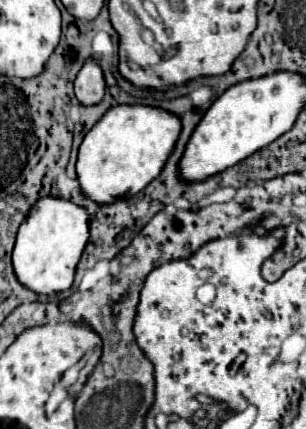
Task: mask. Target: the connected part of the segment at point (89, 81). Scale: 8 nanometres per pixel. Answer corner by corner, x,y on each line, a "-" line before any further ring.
87,60
85,66
79,70
73,82
73,90
75,90
79,104
83,106
93,106
101,102
105,94
105,80
103,80
101,68
93,60

